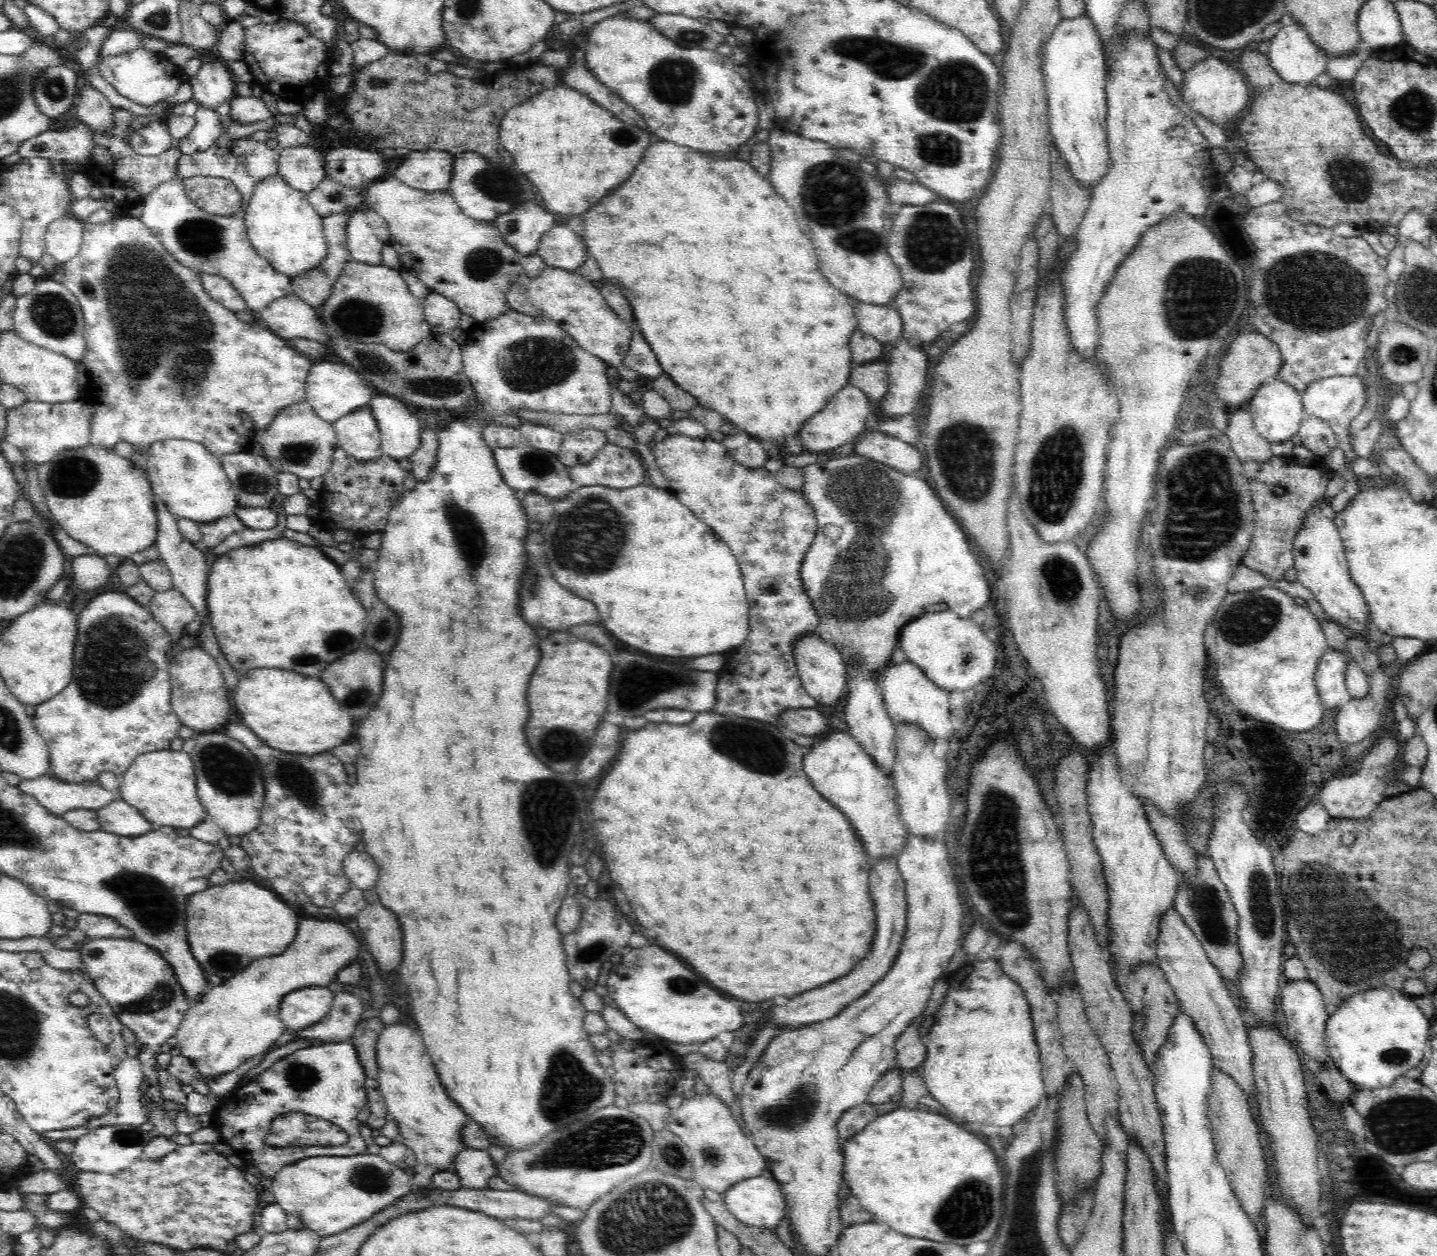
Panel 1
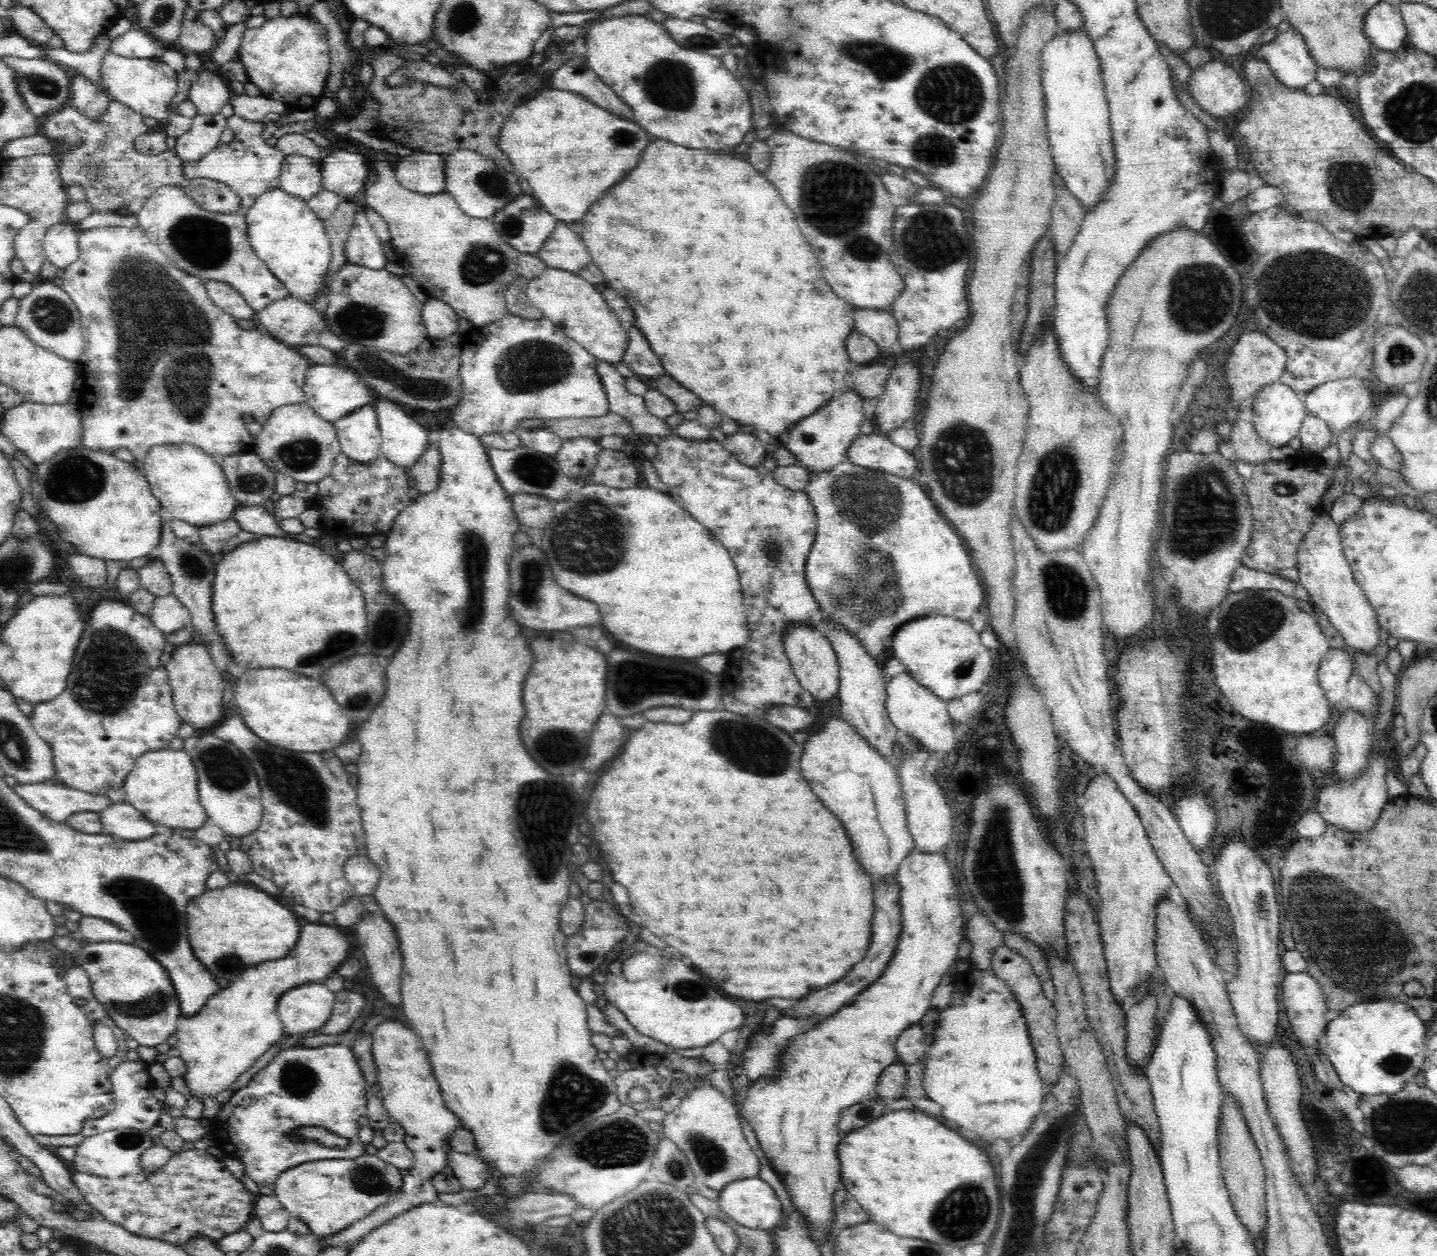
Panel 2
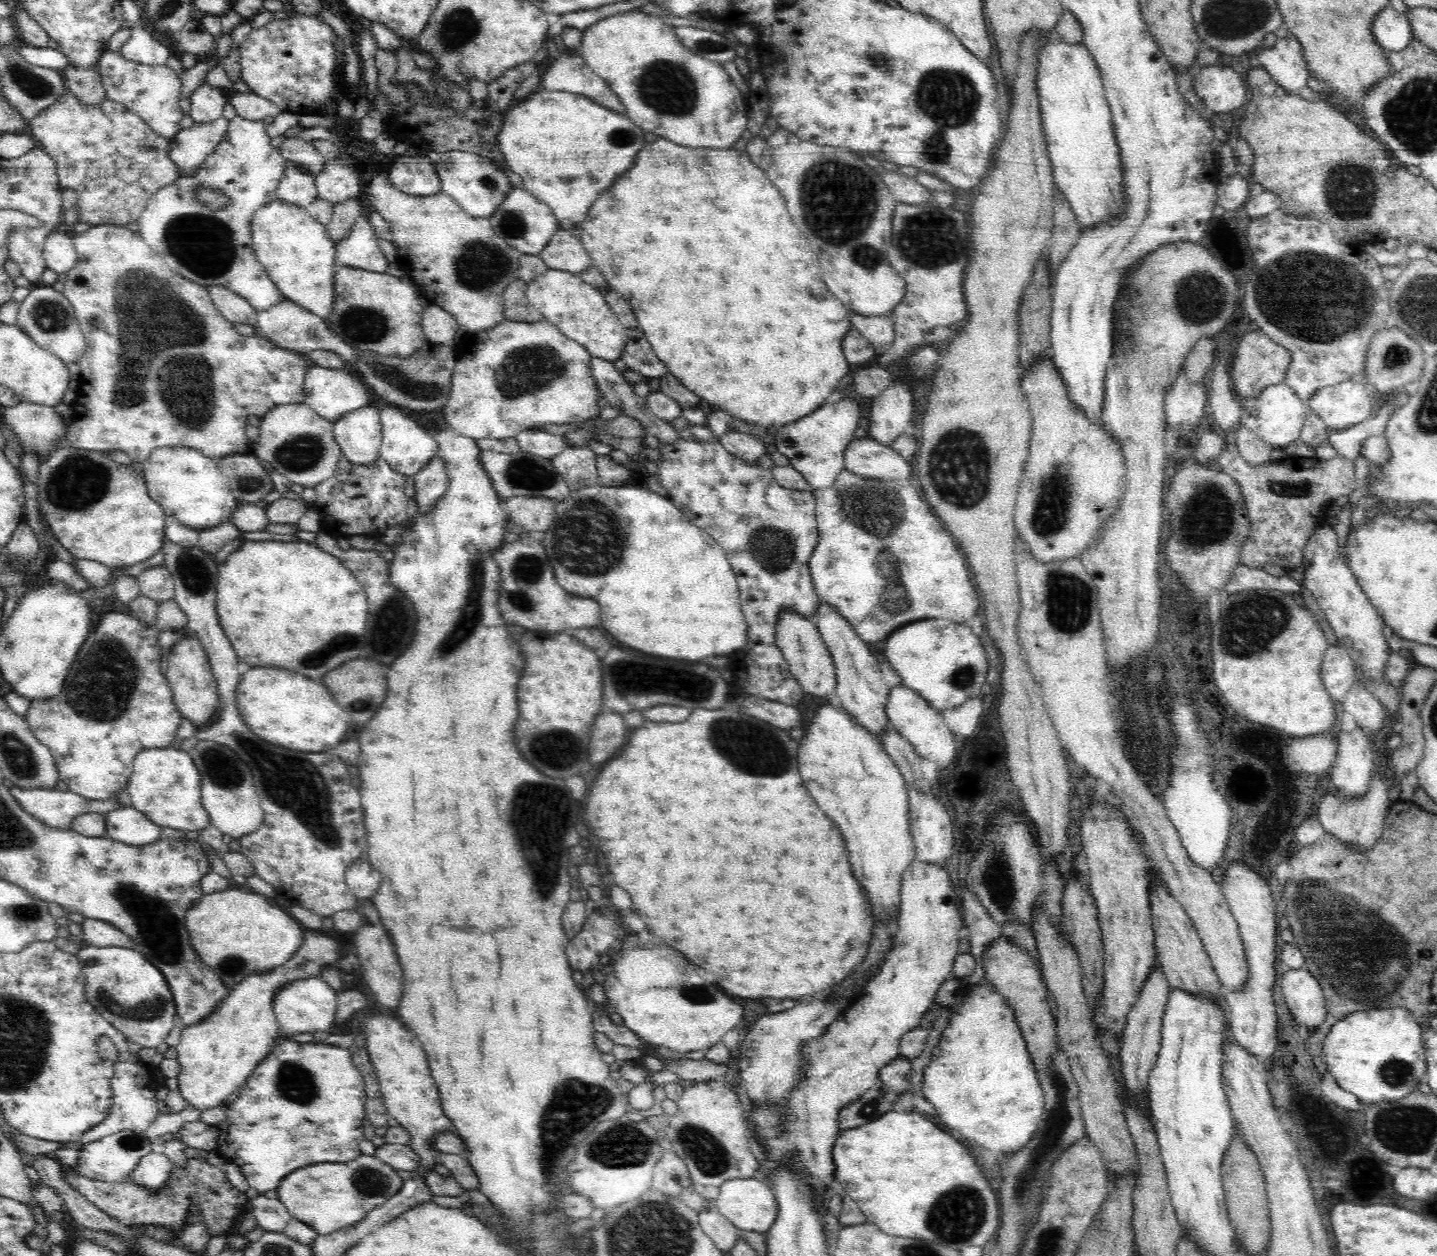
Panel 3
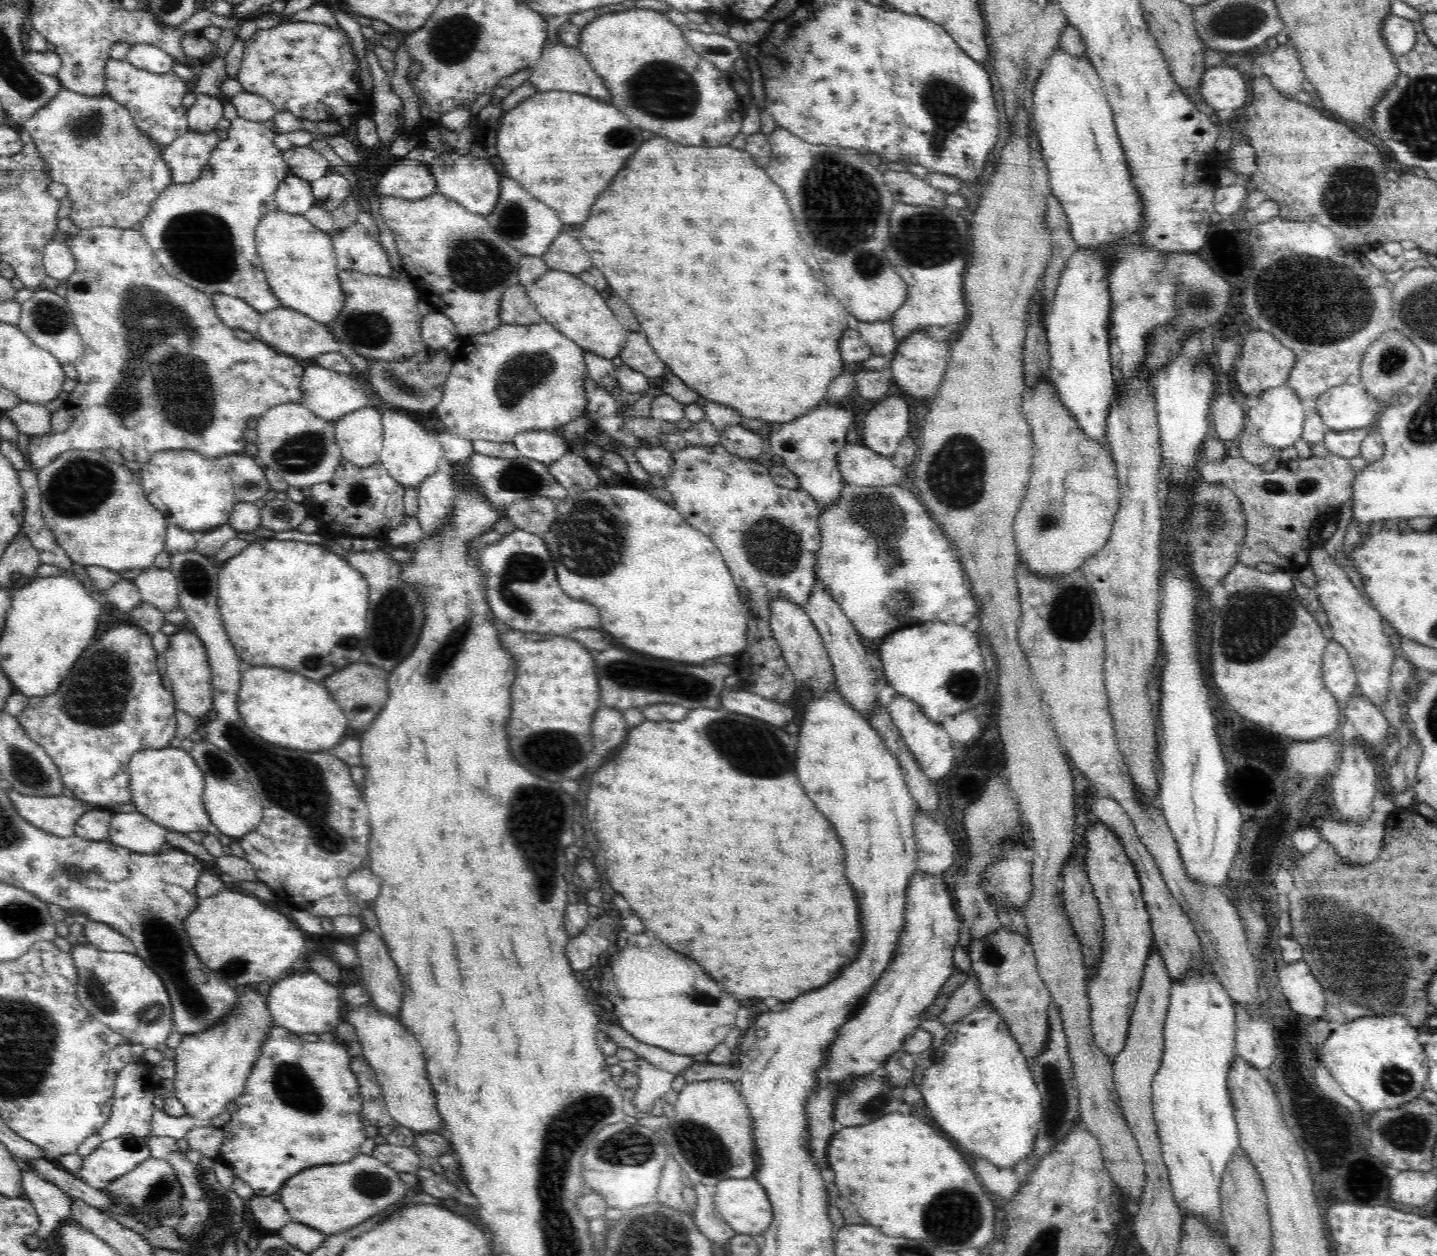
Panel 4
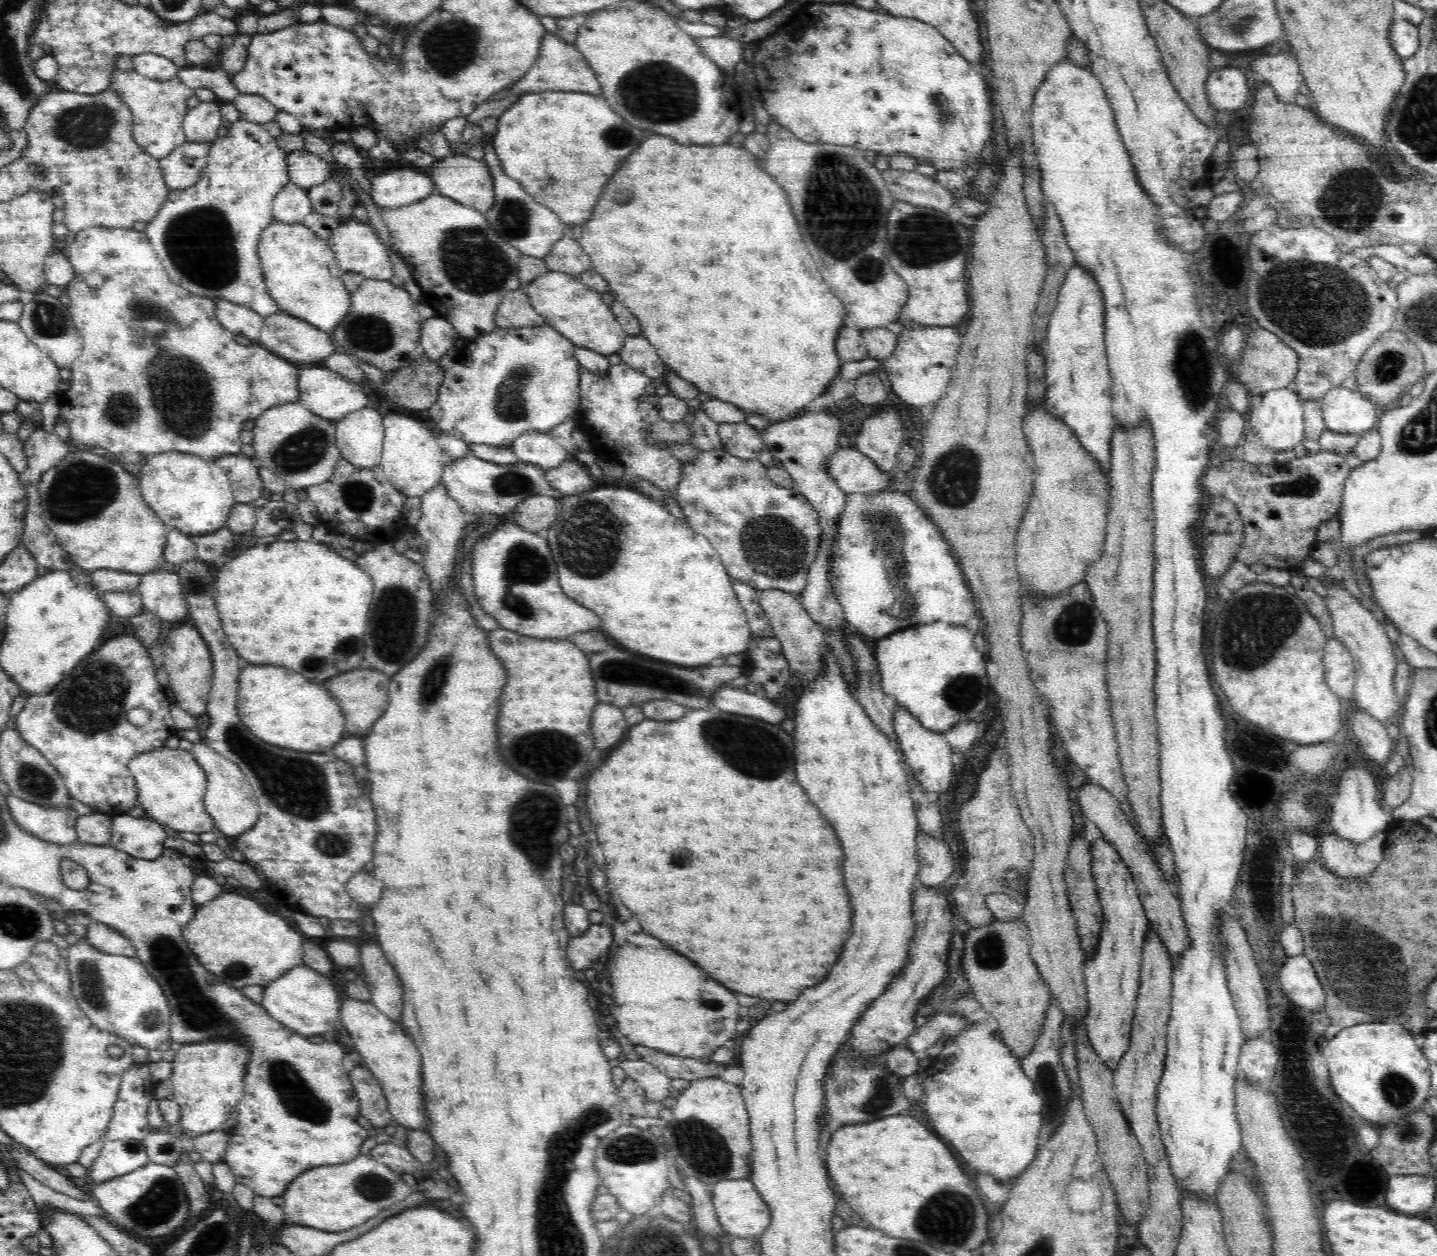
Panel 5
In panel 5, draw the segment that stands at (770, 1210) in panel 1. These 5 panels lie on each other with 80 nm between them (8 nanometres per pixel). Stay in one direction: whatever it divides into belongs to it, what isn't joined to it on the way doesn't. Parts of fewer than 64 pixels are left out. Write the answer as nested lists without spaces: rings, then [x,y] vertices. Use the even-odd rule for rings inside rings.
[[[748,1177],[738,1180],[722,1179],[721,1182],[714,1184],[711,1192],[718,1222],[730,1237],[758,1238],[771,1223],[769,1206],[758,1195],[758,1191]]]

